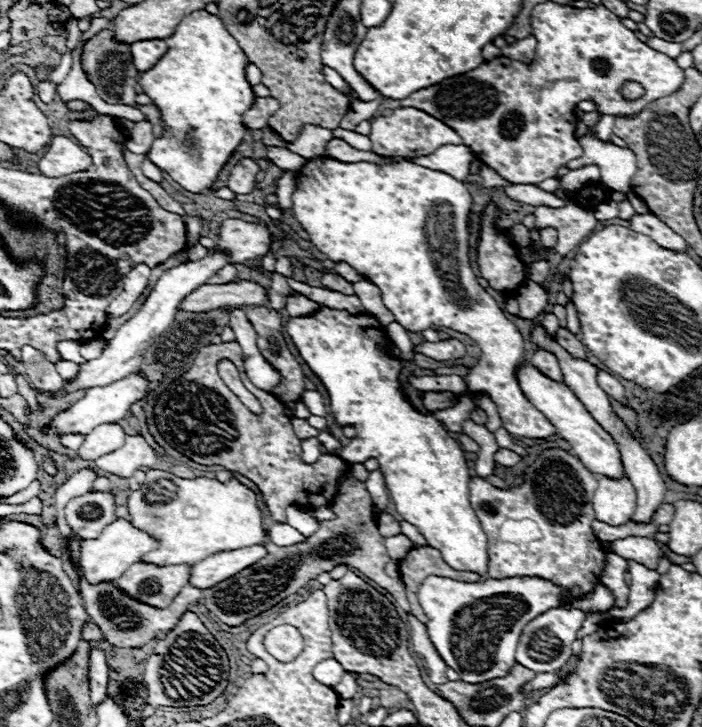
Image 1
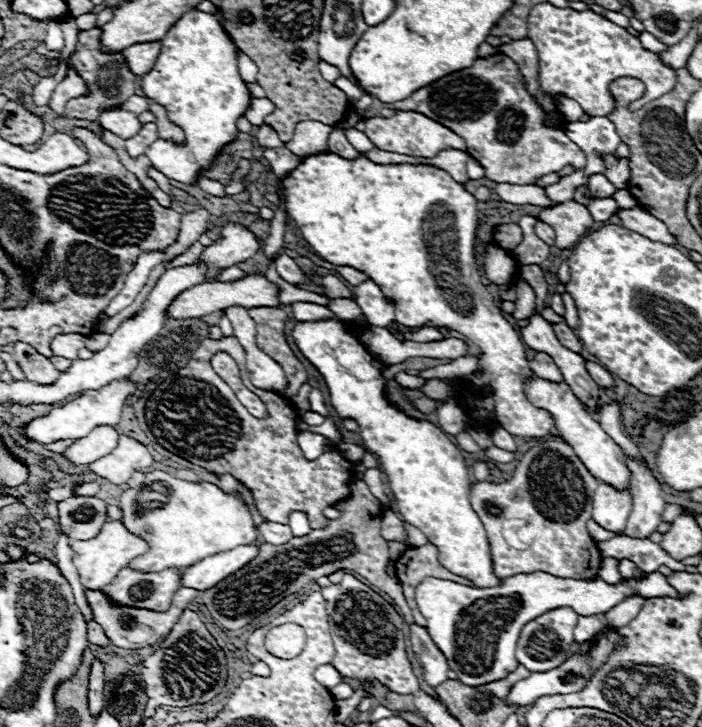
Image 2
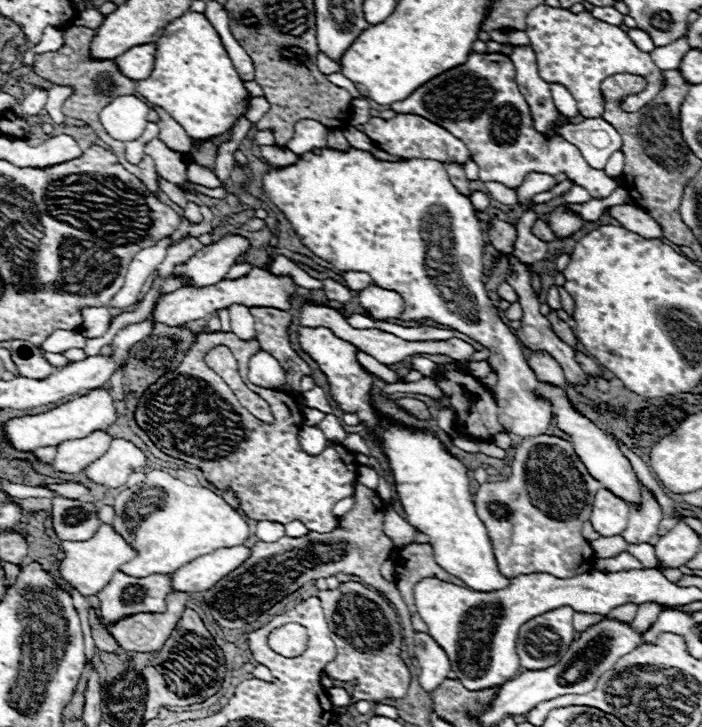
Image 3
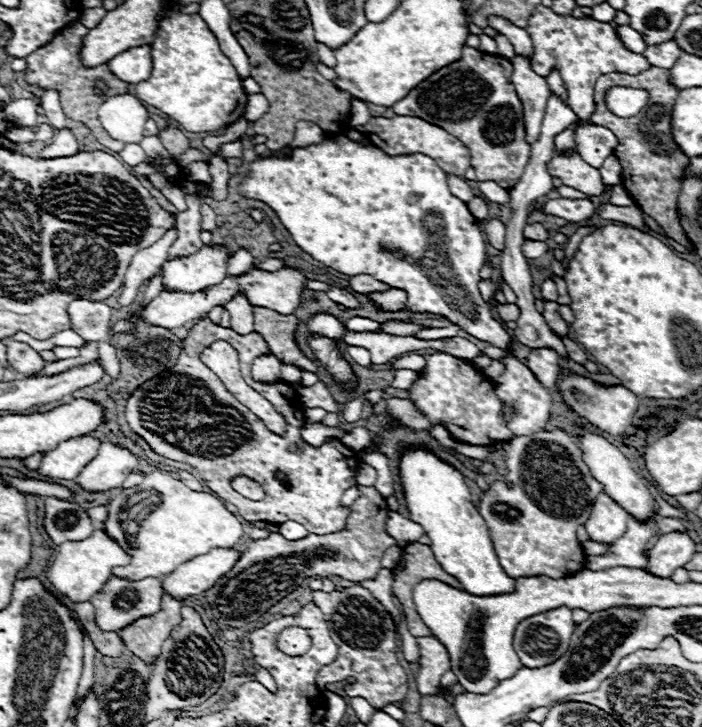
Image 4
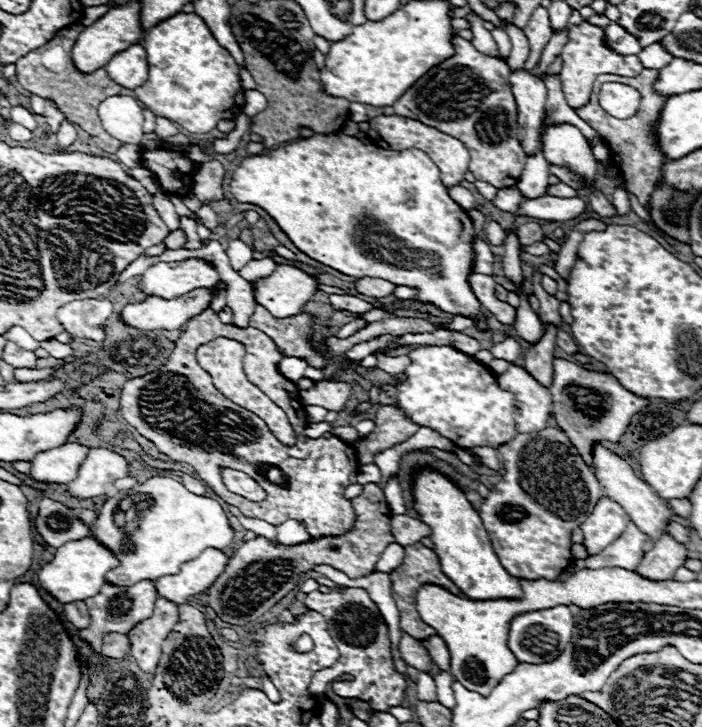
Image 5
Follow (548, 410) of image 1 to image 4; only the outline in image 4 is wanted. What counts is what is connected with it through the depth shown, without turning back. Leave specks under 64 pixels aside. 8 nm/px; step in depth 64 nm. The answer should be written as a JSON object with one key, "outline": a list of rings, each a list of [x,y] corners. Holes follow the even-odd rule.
{"outline":[[[584,430],[580,432],[578,446],[584,454],[584,462],[588,462],[588,468],[592,470],[592,476],[604,486],[604,492],[610,498],[614,498],[616,502],[620,502],[620,506],[624,506],[624,510],[628,510],[630,516],[634,516],[638,522],[644,522],[644,520],[650,520],[652,516],[658,514],[658,504],[652,498],[650,490],[646,488],[644,480],[638,476],[638,472],[632,470],[630,460],[624,458],[624,454],[618,448],[614,448],[602,436],[592,434],[592,432],[584,432]]]}

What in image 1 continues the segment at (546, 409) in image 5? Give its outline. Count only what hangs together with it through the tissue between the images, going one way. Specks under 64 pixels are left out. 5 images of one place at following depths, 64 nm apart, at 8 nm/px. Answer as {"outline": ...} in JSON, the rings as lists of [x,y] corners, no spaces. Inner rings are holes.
{"outline":[[[320,156],[320,158],[312,158],[308,160],[300,170],[298,170],[298,176],[296,176],[296,190],[292,192],[292,212],[294,212],[294,218],[300,222],[300,226],[306,230],[308,234],[308,240],[322,252],[326,254],[328,260],[332,262],[346,262],[350,264],[352,268],[356,268],[360,274],[364,274],[364,278],[368,278],[370,282],[374,282],[380,290],[382,290],[382,302],[384,306],[394,314],[394,320],[398,324],[402,324],[406,330],[410,332],[422,332],[430,326],[446,326],[446,328],[452,328],[456,332],[462,332],[466,336],[470,336],[482,350],[482,356],[478,360],[478,364],[472,368],[470,374],[464,376],[464,382],[468,384],[468,390],[472,392],[488,392],[492,396],[492,400],[496,402],[498,406],[498,414],[500,414],[500,420],[502,420],[502,426],[512,434],[512,436],[520,436],[520,438],[548,438],[556,432],[554,424],[538,410],[534,408],[526,396],[522,394],[520,390],[520,384],[518,384],[518,368],[526,362],[524,360],[524,338],[520,334],[520,330],[504,316],[504,312],[498,308],[496,300],[478,284],[478,276],[474,274],[472,270],[472,264],[470,264],[470,258],[468,258],[468,236],[470,236],[470,230],[468,230],[468,216],[470,216],[470,208],[472,208],[472,196],[468,192],[468,188],[452,178],[450,174],[444,174],[444,172],[438,172],[438,170],[430,170],[430,168],[422,168],[418,164],[412,164],[412,162],[396,162],[396,164],[386,164],[386,166],[378,166],[378,164],[372,164],[372,162],[340,162],[336,158],[328,158],[328,156]]]}

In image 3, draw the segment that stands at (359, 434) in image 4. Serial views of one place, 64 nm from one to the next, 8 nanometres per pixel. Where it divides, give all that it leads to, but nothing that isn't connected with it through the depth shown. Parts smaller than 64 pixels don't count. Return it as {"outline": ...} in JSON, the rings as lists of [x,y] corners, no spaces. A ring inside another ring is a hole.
{"outline":[[[347,434],[342,444],[350,451],[353,450],[366,456],[370,455],[370,448],[367,445],[366,440],[359,434]]]}

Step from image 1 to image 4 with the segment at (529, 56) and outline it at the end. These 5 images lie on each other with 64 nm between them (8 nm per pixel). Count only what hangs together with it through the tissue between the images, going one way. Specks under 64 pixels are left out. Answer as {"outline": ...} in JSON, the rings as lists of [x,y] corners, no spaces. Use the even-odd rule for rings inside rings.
{"outline":[[[514,56],[512,64],[514,64],[514,72],[510,76],[510,82],[514,84],[514,90],[522,102],[526,142],[534,144],[540,136],[540,126],[546,110],[546,100],[550,96],[550,88],[546,84],[546,78],[538,76],[530,68],[530,60]]]}

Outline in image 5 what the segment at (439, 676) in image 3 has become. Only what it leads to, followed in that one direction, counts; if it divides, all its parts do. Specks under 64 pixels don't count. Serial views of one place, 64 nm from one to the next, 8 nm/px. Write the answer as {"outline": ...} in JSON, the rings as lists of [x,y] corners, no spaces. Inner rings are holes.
{"outline":[[[438,634],[432,636],[432,638],[422,640],[422,646],[428,650],[430,658],[438,664],[440,670],[448,670],[450,668],[450,652],[448,652],[448,646],[446,646],[446,642]],[[420,672],[418,680],[416,680],[416,690],[418,690],[418,700],[436,700],[436,684],[434,684],[434,678],[428,676],[426,672]]]}

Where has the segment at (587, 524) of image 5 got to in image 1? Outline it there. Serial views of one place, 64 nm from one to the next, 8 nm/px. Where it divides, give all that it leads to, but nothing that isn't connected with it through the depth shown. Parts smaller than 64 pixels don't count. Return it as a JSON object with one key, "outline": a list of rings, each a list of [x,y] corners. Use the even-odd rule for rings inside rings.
{"outline":[[[624,476],[622,480],[598,478],[598,488],[592,498],[596,520],[610,526],[622,526],[630,520],[636,508],[636,492],[632,482]]]}

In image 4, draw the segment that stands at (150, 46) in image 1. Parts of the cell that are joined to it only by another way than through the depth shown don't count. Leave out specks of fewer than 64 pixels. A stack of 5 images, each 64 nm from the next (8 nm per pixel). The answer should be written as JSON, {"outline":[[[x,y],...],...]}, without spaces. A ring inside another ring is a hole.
{"outline":[[[136,46],[130,48],[118,56],[114,56],[108,62],[108,68],[112,70],[112,74],[116,74],[116,78],[128,82],[128,84],[138,84],[142,80],[146,80],[152,72],[152,58],[150,58],[150,46]]]}

